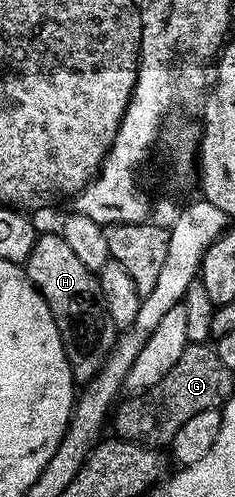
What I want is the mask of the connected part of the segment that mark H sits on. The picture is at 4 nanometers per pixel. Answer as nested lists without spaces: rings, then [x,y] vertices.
[[[40,233],[25,263],[25,273],[40,296],[49,304],[57,328],[63,337],[65,356],[71,365],[76,383],[86,384],[103,368],[104,360],[115,345],[117,327],[112,322],[98,277],[65,244],[62,233]]]

